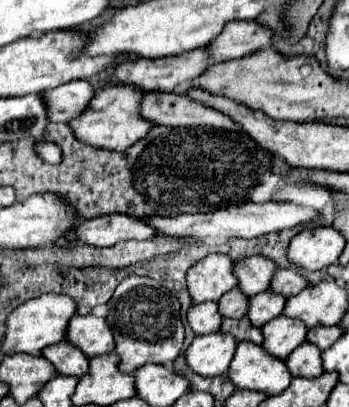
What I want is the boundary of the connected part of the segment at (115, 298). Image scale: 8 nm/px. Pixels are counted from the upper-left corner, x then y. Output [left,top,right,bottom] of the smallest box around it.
[106,275,184,373]

